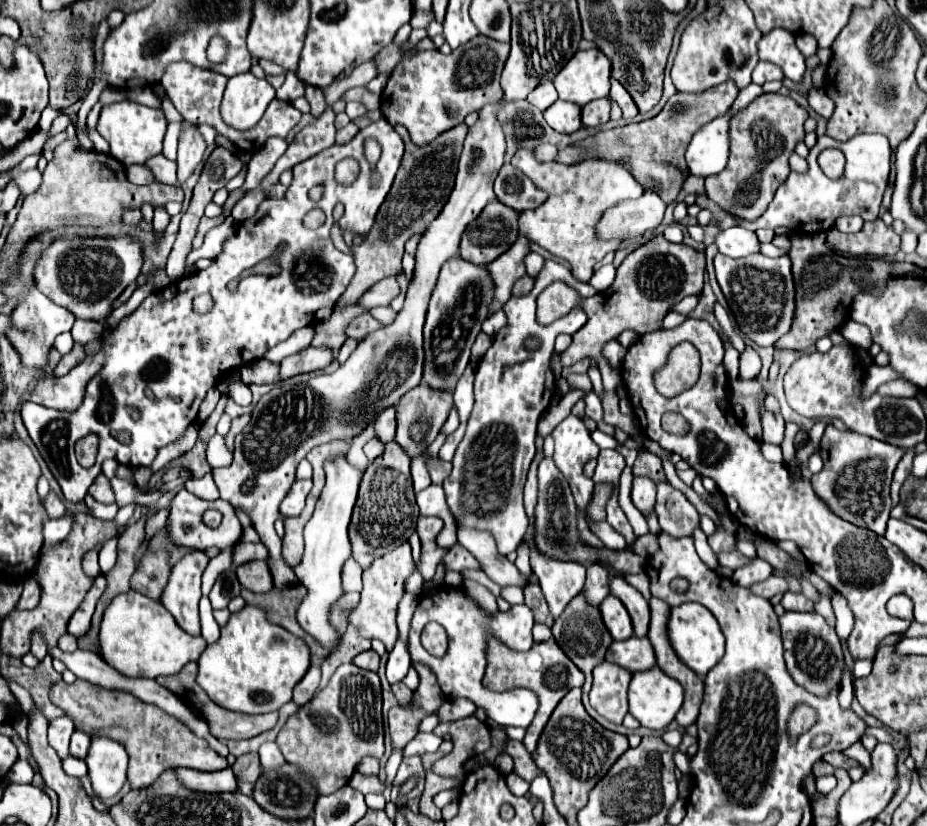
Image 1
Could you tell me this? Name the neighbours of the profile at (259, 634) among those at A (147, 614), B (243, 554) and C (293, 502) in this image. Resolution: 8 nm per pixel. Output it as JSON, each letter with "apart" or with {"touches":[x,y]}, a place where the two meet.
{"A":{"touches":[201,653]},"B":"apart","C":"apart"}

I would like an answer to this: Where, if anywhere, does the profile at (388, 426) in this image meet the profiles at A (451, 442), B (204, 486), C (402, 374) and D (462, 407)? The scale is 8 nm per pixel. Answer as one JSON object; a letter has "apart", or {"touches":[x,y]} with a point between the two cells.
{"A":"apart","B":"apart","C":{"touches":[382,410]},"D":"apart"}

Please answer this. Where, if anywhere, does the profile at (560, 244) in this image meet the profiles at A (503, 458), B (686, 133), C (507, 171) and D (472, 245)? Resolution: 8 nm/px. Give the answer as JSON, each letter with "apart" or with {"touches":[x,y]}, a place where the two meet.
{"A":{"touches":[571,272]},"B":{"touches":[622,165]},"C":{"touches":[533,184]},"D":{"touches":[518,224]}}

